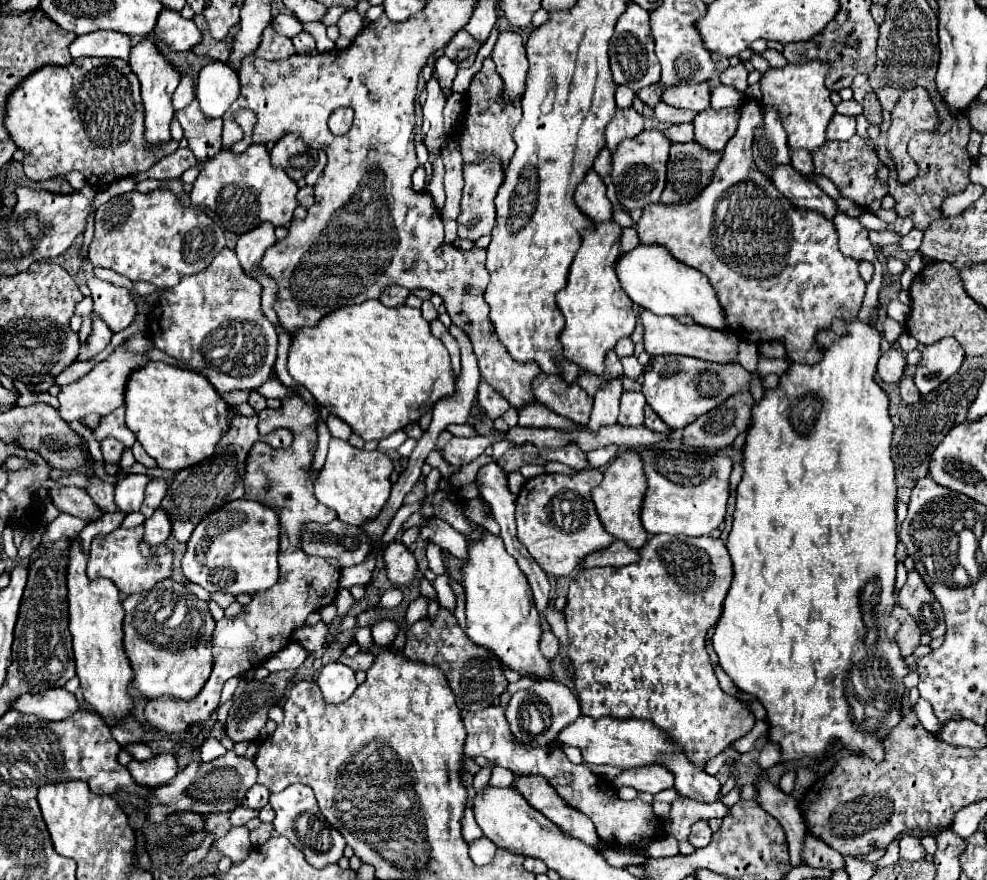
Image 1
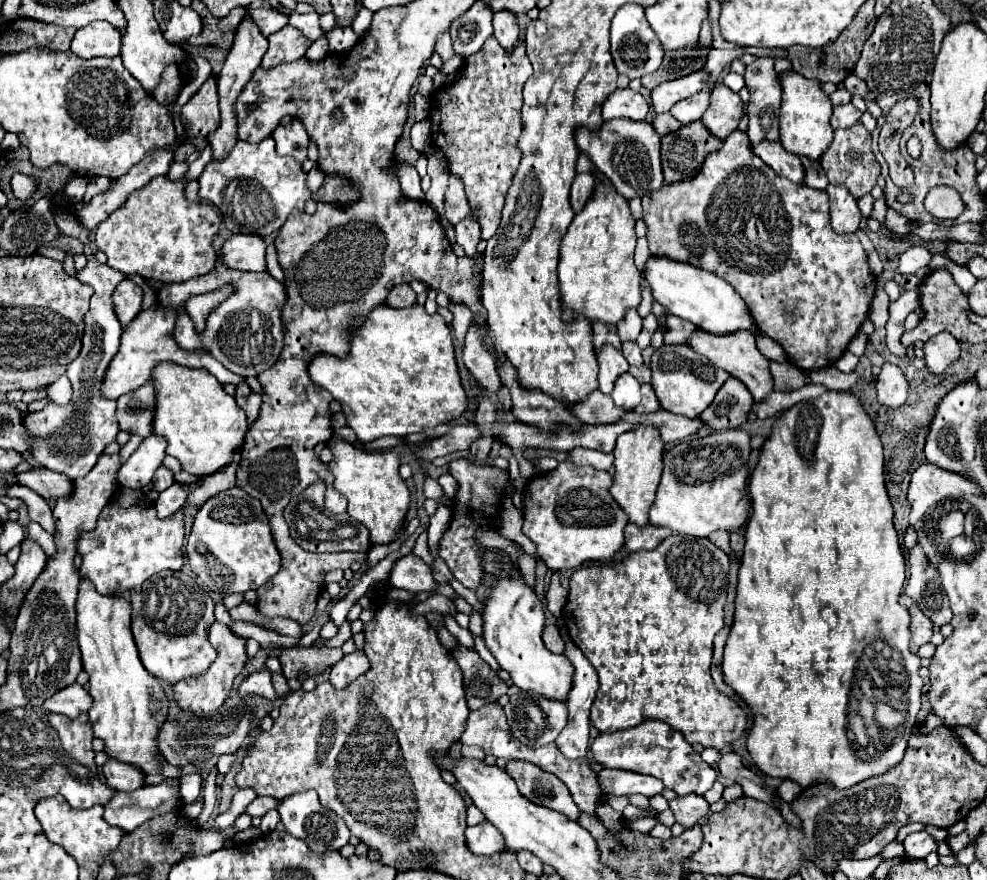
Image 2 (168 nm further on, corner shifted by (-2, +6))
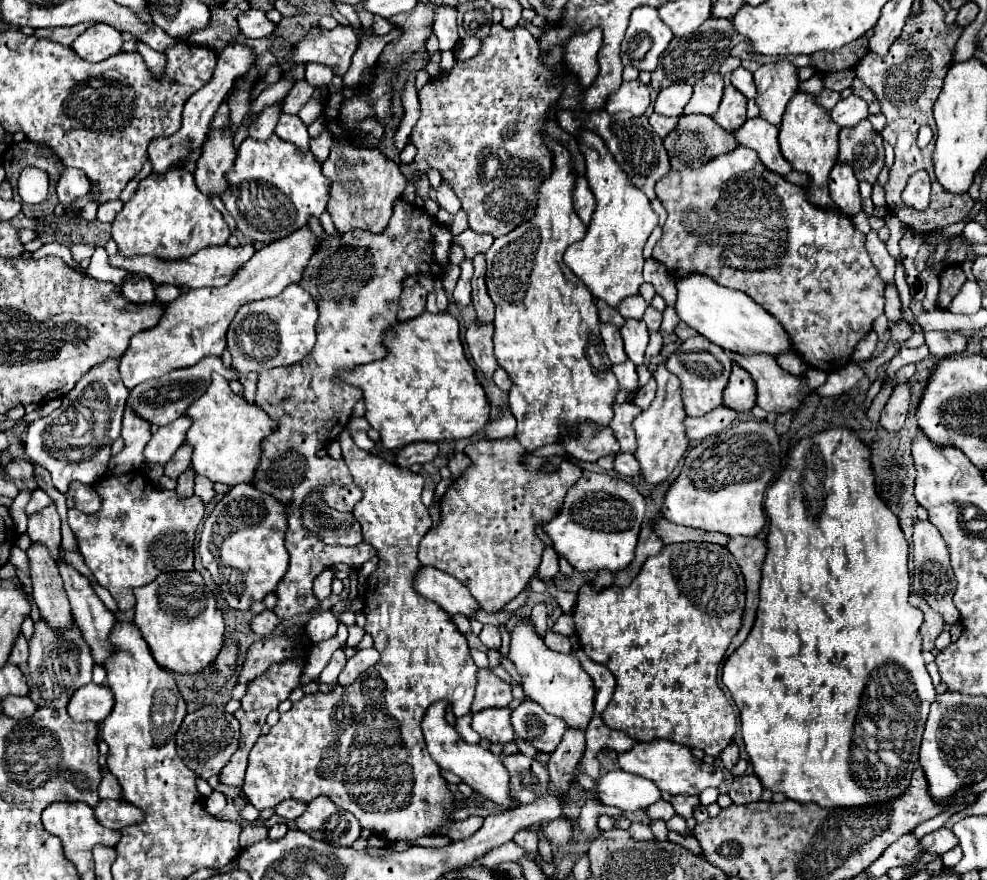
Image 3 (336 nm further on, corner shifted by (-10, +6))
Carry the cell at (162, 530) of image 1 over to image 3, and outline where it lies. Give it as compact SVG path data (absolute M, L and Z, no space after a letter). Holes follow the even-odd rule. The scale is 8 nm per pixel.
M188 466L182 476L178 476L178 486L176 486L178 496L192 496L194 494L194 468Z

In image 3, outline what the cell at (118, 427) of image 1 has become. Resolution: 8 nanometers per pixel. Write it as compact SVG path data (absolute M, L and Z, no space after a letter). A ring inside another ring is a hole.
M206 356L198 364L194 364L190 368L178 368L178 370L172 370L170 374L160 376L160 378L146 380L146 382L138 384L134 390L130 390L128 406L138 416L150 420L152 424L166 426L166 424L174 422L178 416L182 416L188 410L188 406L192 402L196 402L206 392L206 388L212 382L212 372L222 372L224 376L228 376L228 370L224 368L222 358L218 358L218 356Z

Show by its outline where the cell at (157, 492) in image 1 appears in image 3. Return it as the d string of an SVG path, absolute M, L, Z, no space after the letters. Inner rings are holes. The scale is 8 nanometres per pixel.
M184 442L184 444L176 450L176 454L168 460L164 474L166 474L168 478L178 478L178 476L190 466L190 456L192 456L192 448L190 448L190 444Z

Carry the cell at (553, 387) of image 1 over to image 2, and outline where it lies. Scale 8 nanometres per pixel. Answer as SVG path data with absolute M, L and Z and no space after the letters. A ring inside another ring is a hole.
M594 390L584 402L576 402L576 404L566 404L568 410L580 418L582 422L596 422L596 424L606 424L606 422L614 422L618 420L622 414L626 414L626 410L616 410L614 402L610 396L602 396L602 392Z

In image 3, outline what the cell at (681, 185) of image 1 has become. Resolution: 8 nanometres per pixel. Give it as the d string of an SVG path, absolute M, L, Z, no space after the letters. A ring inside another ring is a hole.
M682 114L678 118L676 128L664 138L664 148L670 156L670 164L674 170L700 168L708 160L720 154L732 152L736 146L738 146L738 140L734 140L734 134L726 132L718 122L714 122L714 118L704 116L704 114Z

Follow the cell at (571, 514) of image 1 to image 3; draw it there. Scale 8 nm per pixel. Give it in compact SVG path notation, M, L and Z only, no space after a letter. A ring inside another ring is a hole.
M584 472L566 494L558 516L544 524L544 532L552 538L554 550L564 556L576 570L618 572L634 560L644 512L646 500L632 484L622 478L612 478L610 474Z

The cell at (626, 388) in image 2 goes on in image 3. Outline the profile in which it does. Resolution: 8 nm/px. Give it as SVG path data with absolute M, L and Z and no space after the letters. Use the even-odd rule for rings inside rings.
M626 360L622 364L614 364L612 370L614 370L622 390L636 390L638 388L638 374L636 374L636 366L632 364L632 360Z

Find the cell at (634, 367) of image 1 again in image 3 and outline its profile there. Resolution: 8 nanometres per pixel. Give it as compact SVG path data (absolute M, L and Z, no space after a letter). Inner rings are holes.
M626 320L626 324L620 328L620 334L624 338L624 348L628 358L638 366L644 362L644 350L648 346L648 328L644 320Z

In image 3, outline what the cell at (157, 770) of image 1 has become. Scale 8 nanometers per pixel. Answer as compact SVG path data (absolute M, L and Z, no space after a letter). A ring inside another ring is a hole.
M104 774L100 786L98 786L98 796L100 798L120 798L120 784L118 780L114 780L114 776Z

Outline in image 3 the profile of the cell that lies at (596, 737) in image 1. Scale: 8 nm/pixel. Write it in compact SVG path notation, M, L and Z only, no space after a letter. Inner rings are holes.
M658 740L654 744L636 744L630 752L624 752L616 758L618 766L624 772L642 776L646 780L652 780L662 792L668 794L694 794L698 796L698 792L702 792L704 788L718 788L724 780L724 772L714 766L714 764L704 764L702 760L694 758L688 746L682 744L674 744L674 742L666 742L666 740Z

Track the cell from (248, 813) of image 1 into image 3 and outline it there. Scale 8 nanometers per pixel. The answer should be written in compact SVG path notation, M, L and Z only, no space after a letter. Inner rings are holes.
M290 798L290 800L284 800L282 804L278 804L274 810L276 810L276 814L284 816L286 820L296 820L298 816L304 814L304 810L306 810L306 802Z

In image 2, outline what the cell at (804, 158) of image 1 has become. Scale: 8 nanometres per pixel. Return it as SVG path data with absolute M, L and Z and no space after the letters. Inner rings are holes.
M806 156L800 160L802 160L802 166L806 168L806 186L816 188L816 190L826 190L828 180L826 180L826 174L822 172L822 166Z

